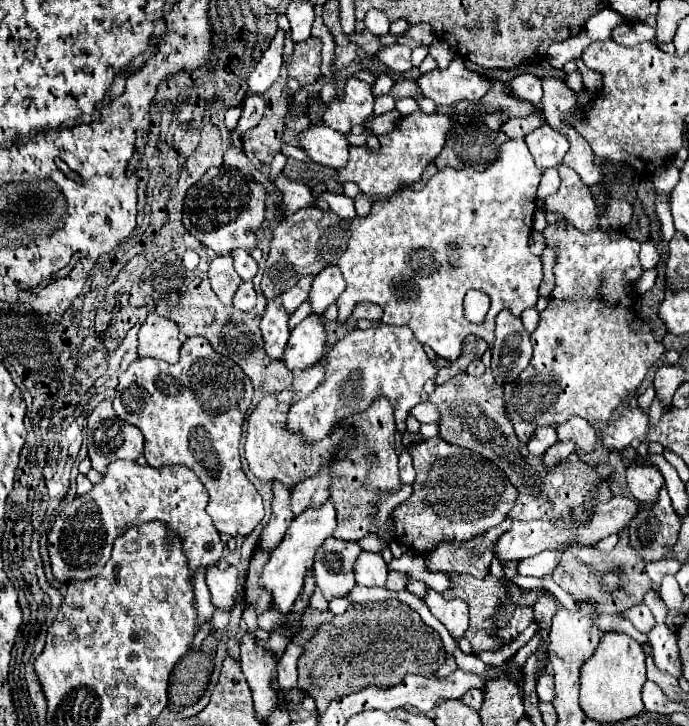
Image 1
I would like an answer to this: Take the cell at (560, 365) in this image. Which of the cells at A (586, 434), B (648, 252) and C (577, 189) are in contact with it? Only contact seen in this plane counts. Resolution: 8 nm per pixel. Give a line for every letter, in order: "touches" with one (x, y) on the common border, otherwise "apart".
A: touches (570, 418)
B: touches (638, 257)
C: touches (578, 229)

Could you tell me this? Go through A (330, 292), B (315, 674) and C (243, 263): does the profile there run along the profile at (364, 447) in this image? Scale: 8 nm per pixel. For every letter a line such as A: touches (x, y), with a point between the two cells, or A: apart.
A: apart
B: apart
C: apart

